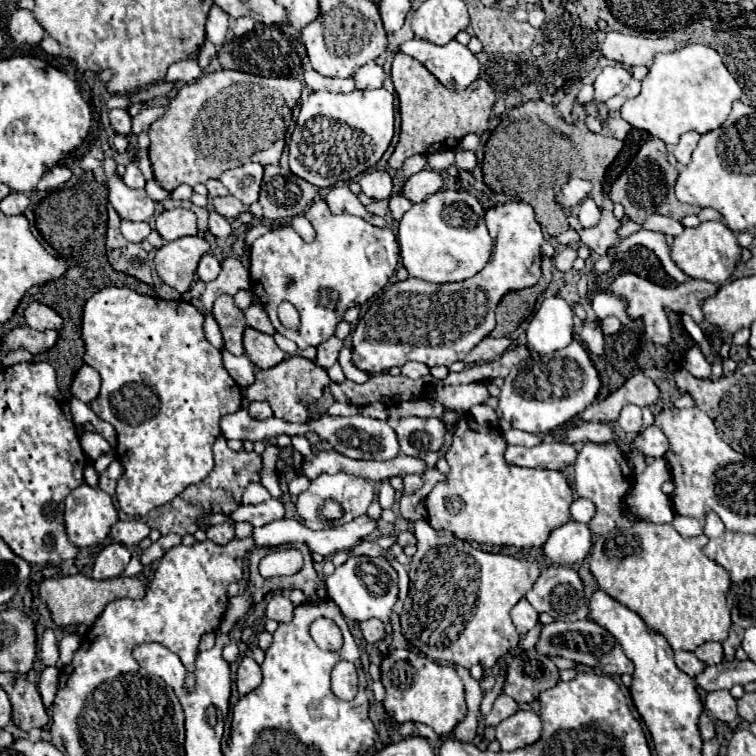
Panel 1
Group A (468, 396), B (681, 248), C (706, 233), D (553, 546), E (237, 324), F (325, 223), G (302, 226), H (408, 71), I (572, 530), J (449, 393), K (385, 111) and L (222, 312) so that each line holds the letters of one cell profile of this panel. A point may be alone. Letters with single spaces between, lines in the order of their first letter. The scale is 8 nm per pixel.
A J
B C
D I
E L
F
G
H
K

